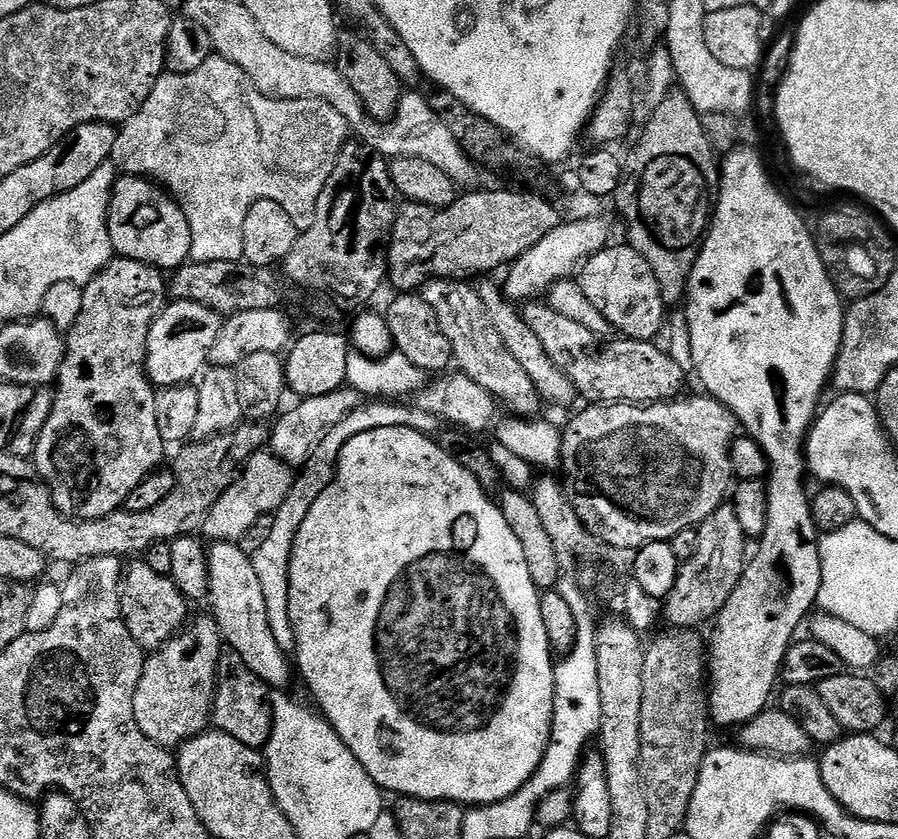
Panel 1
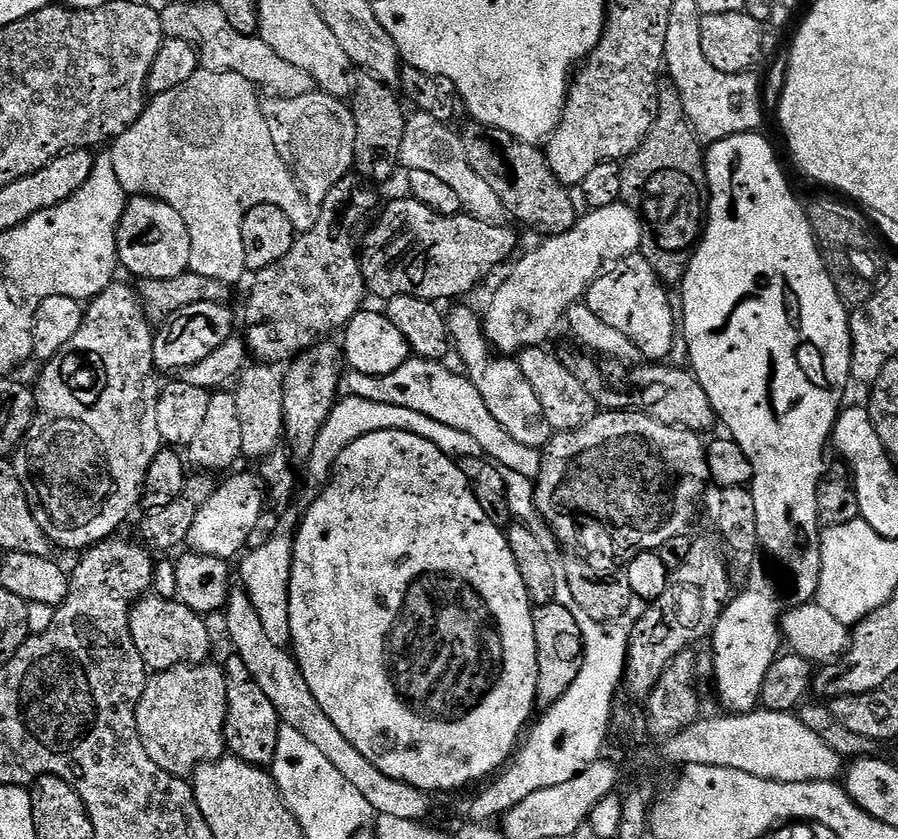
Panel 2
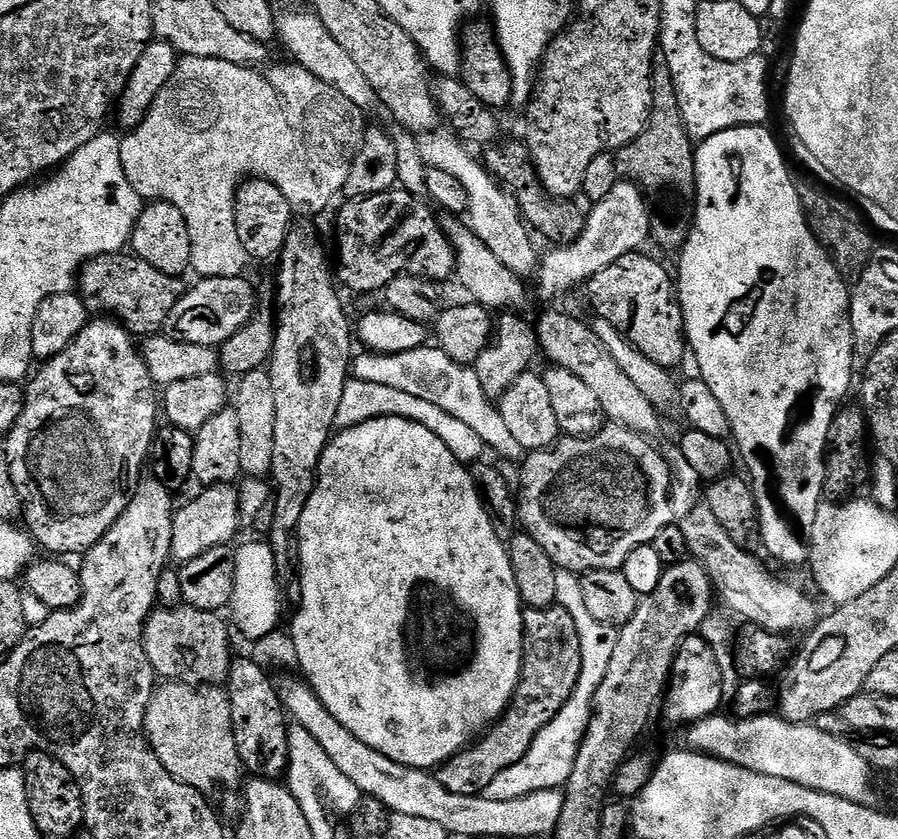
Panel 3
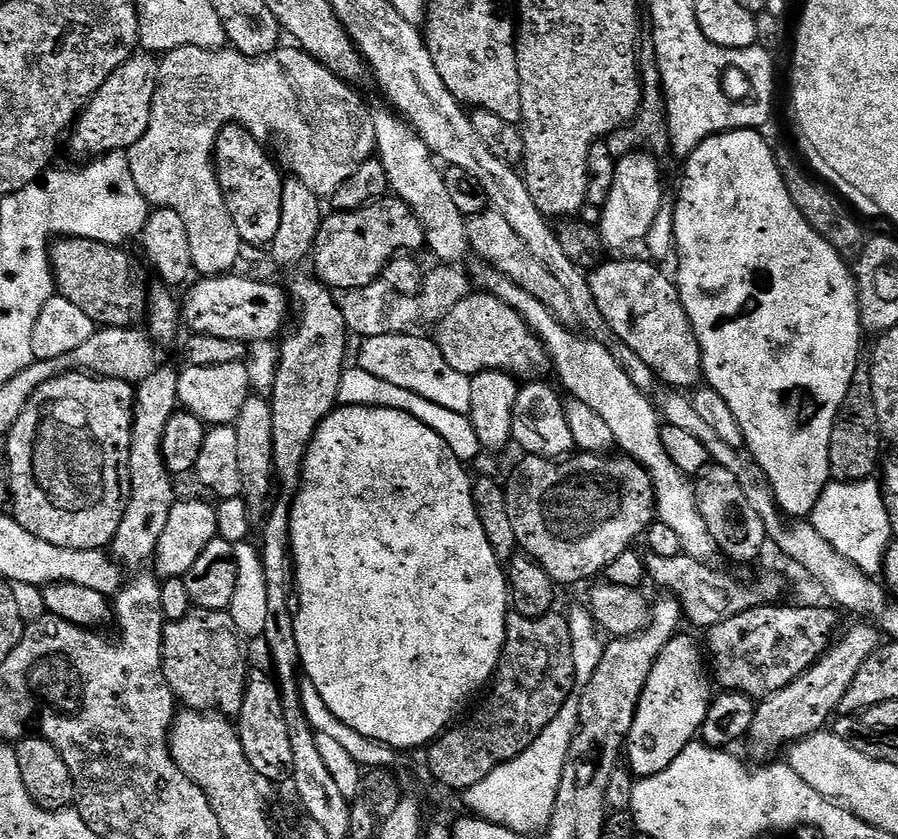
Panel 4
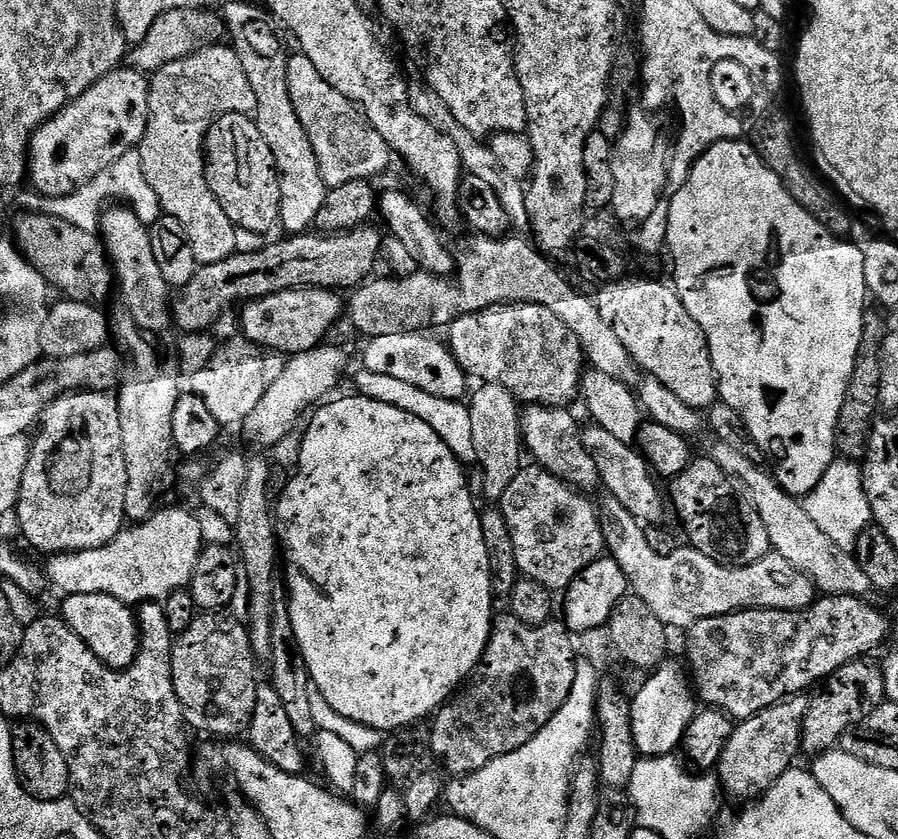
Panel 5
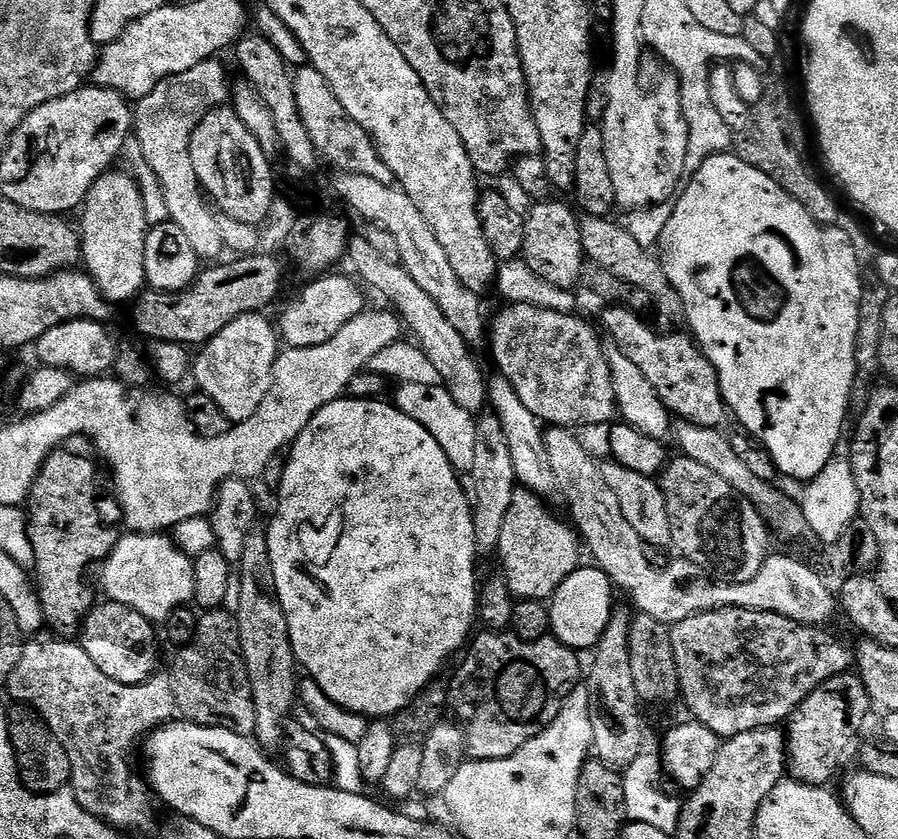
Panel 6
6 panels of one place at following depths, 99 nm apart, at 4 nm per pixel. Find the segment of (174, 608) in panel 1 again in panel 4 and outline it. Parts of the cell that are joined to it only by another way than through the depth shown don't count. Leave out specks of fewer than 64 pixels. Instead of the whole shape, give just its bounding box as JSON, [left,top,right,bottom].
[164,608,250,718]

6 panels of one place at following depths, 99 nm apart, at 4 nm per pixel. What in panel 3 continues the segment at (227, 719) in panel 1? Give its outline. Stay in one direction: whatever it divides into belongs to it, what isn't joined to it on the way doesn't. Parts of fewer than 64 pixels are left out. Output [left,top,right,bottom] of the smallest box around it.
[226,658,290,778]

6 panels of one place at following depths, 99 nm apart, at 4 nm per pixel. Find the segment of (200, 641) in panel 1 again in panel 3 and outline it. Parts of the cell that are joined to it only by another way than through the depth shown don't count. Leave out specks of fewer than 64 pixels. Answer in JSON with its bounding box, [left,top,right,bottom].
[144,682,246,794]

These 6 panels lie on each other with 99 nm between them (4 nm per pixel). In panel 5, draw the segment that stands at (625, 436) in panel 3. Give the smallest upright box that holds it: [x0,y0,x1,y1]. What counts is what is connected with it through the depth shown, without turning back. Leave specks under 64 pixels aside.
[498,467,606,590]

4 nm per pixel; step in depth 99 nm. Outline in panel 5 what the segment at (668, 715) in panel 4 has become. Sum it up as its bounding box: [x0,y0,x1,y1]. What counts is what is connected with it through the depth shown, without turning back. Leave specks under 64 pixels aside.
[631,660,698,758]

